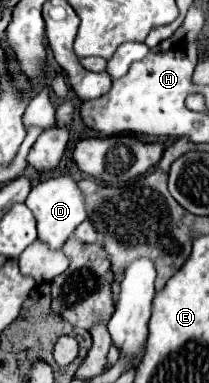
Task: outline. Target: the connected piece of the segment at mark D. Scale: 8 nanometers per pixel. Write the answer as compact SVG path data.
M60 174L60 176L50 176L42 182L38 182L28 198L26 198L26 206L34 212L36 222L38 222L38 238L44 240L50 248L60 248L76 230L78 224L82 224L86 220L86 200L82 190L78 188L78 182L68 176L68 174Z

